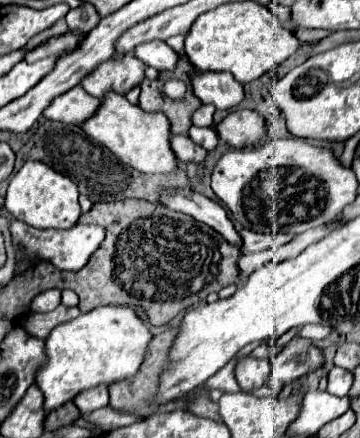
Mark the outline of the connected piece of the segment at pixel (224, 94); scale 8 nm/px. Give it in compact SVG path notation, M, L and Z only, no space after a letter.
M199 72L193 76L193 92L203 104L227 110L243 100L243 86L229 72Z

